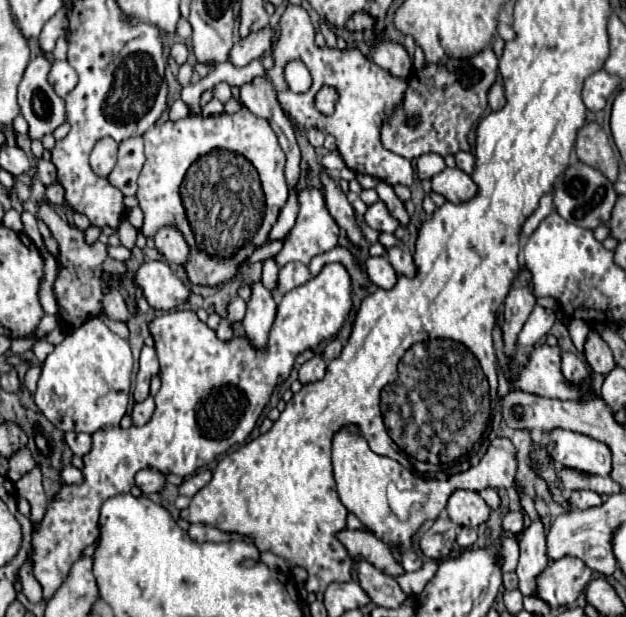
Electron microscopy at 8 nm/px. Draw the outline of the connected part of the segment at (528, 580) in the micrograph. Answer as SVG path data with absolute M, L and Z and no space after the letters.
M539 520L525 530L519 546L521 546L521 556L515 570L519 576L519 590L523 596L533 596L537 588L535 580L549 564L543 524Z

